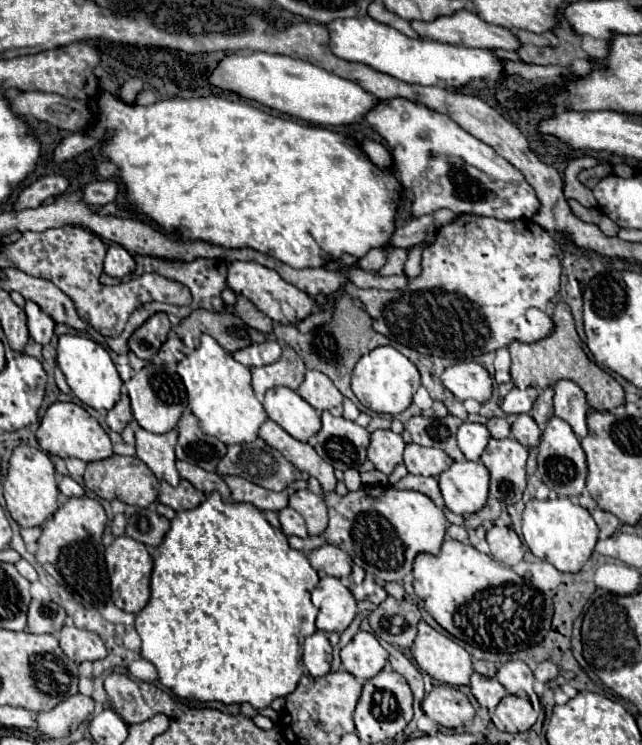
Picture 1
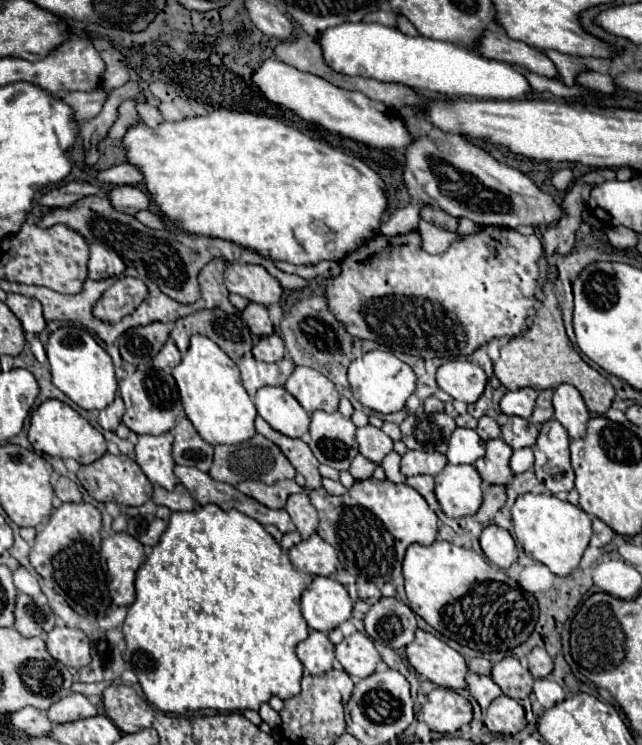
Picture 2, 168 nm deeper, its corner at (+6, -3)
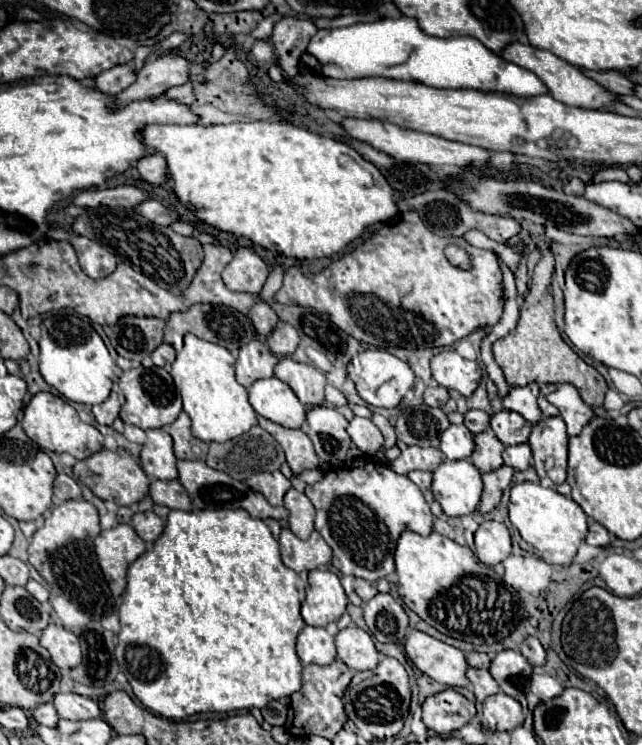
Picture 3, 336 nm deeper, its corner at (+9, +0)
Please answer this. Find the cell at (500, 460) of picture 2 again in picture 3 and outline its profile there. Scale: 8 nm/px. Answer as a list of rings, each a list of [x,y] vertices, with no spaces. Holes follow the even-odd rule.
[[[491,429],[475,435],[475,451],[471,455],[473,465],[481,473],[495,471],[497,467],[503,465],[503,459],[501,459],[503,449],[505,449],[505,445],[495,437],[495,433]]]

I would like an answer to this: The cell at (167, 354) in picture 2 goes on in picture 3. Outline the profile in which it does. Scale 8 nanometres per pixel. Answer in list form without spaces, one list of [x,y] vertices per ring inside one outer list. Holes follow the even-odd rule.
[[[161,343],[151,354],[153,363],[158,367],[165,367],[176,359],[176,350],[169,343]]]

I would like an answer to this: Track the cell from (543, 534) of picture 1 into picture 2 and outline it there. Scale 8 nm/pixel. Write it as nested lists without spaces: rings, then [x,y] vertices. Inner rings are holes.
[[[520,494],[512,506],[512,520],[514,520],[514,532],[516,532],[516,540],[522,544],[524,552],[528,558],[534,558],[542,564],[546,564],[554,574],[558,576],[568,576],[580,562],[584,550],[588,548],[590,536],[592,536],[592,524],[590,524],[590,516],[580,508],[580,506],[572,506],[566,500],[556,498],[554,494]]]

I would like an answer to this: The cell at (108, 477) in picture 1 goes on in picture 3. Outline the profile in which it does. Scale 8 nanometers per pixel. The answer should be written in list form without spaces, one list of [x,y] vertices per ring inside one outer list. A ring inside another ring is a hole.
[[[101,449],[95,455],[91,455],[91,457],[83,459],[83,461],[77,461],[73,465],[73,475],[75,475],[75,479],[79,479],[79,483],[89,487],[99,499],[103,499],[103,501],[111,499],[117,505],[139,503],[149,491],[149,477],[143,473],[137,459],[131,457],[123,449],[117,449],[117,451]]]

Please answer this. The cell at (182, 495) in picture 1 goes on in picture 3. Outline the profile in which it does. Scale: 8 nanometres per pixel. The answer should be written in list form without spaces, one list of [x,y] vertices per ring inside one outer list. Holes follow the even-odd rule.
[[[157,479],[151,483],[149,495],[153,503],[157,505],[165,505],[169,509],[181,509],[181,511],[191,509],[191,499],[179,481],[159,481]]]

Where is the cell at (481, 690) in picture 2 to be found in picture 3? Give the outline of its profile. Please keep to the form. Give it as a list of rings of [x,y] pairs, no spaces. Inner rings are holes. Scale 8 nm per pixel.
[[[469,667],[467,669],[467,679],[471,681],[473,685],[473,693],[475,693],[475,699],[477,701],[485,701],[489,695],[495,695],[499,691],[497,687],[497,681],[491,677],[489,671],[485,669],[475,669],[475,667]]]

